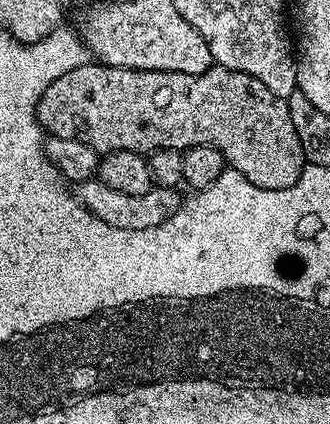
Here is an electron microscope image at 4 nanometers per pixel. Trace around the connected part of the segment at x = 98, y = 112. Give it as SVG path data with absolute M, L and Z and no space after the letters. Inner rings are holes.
M89 62L78 66L78 70L70 70L70 74L62 74L62 78L58 78L54 82L50 82L50 86L46 86L42 98L36 103L36 120L48 136L74 138L78 142L86 142L86 146L90 146L97 154L107 154L109 152L151 154L160 152L163 148L187 150L199 144L205 144L222 154L225 165L231 171L242 174L242 178L246 178L254 186L266 190L282 190L294 186L306 167L302 142L298 142L298 130L294 130L294 122L290 119L287 99L266 90L266 86L262 86L262 82L258 82L258 78L250 78L250 74L242 74L238 70L230 70L219 66L208 68L202 74L178 74L177 72L159 72L158 70L119 68L109 64Z

